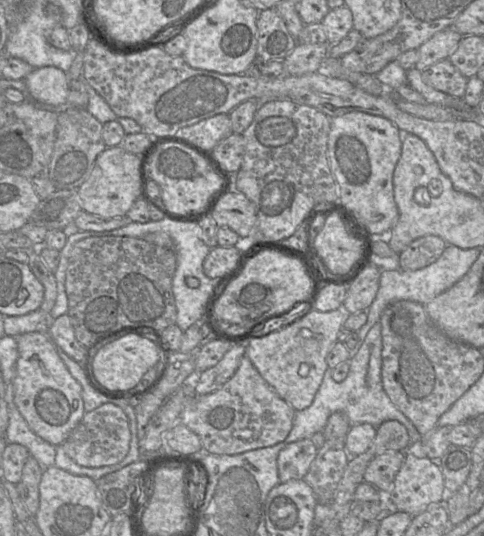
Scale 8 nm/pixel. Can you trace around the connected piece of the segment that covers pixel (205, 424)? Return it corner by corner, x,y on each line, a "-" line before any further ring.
244,355
235,374
216,391
194,395
179,417
179,422
200,439
205,453
235,455
274,446
289,435
295,410
262,378
250,359

